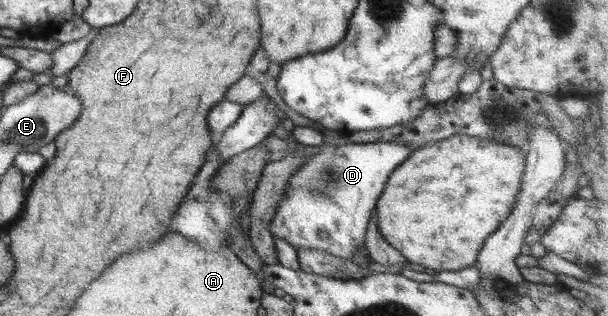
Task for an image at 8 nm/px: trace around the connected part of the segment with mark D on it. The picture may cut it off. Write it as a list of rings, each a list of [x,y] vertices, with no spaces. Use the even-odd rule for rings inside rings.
[[[354,143],[318,146],[298,170],[288,176],[286,191],[268,222],[272,237],[284,239],[294,249],[318,249],[339,259],[352,261],[365,245],[365,233],[386,177],[410,155],[412,149],[402,143]]]

